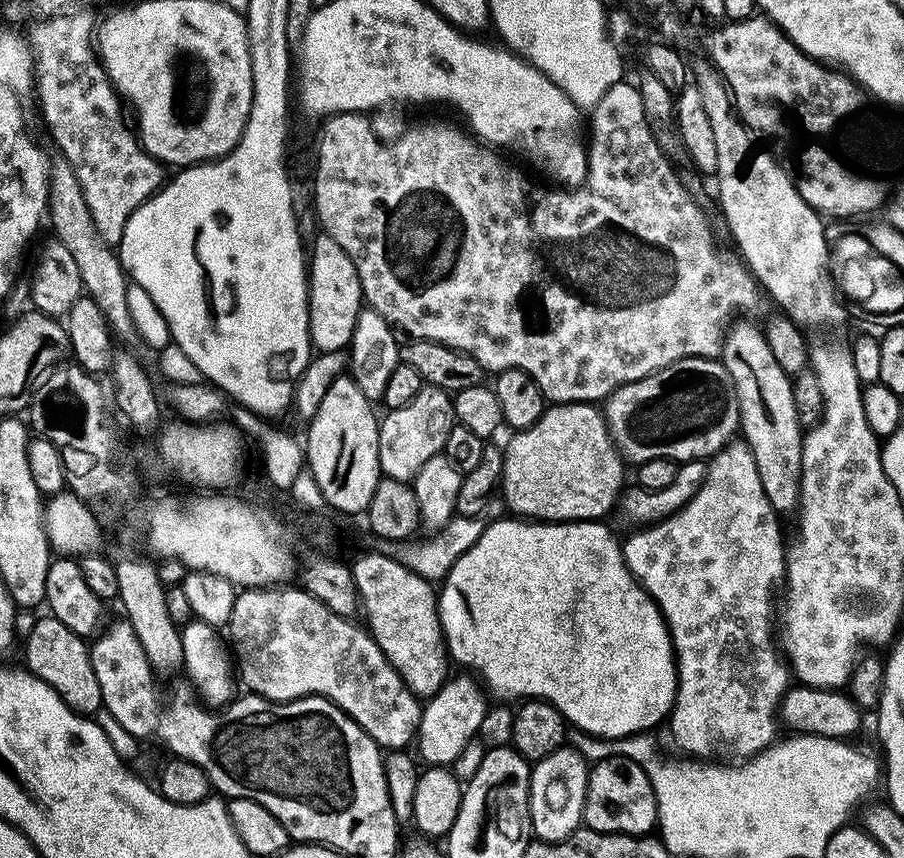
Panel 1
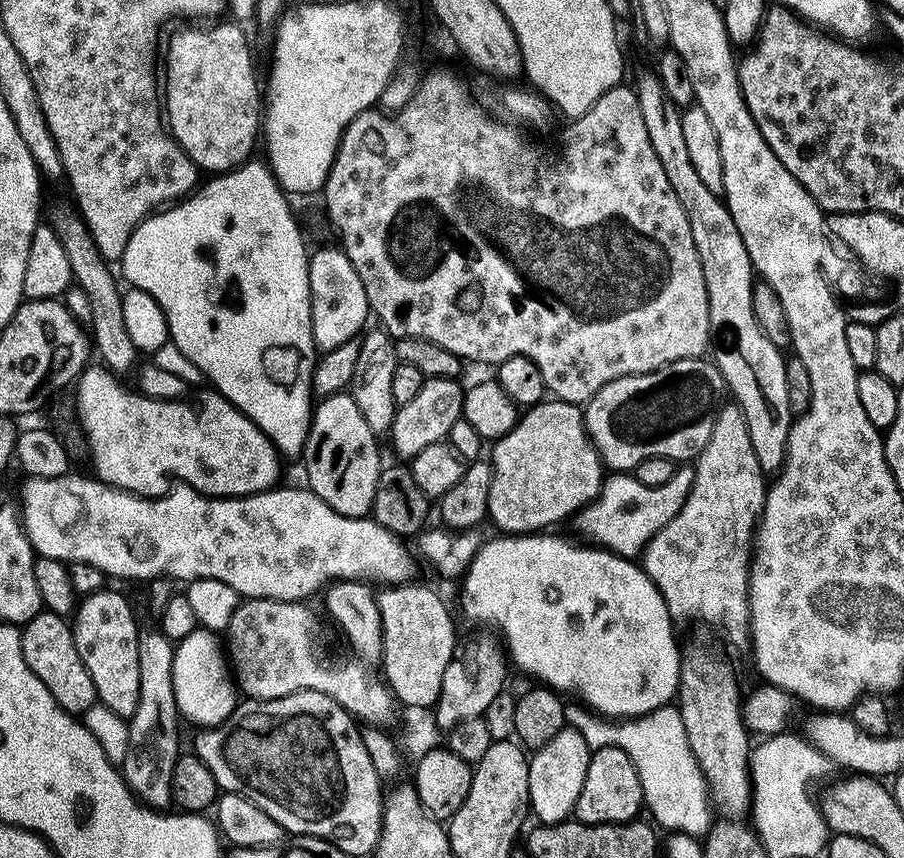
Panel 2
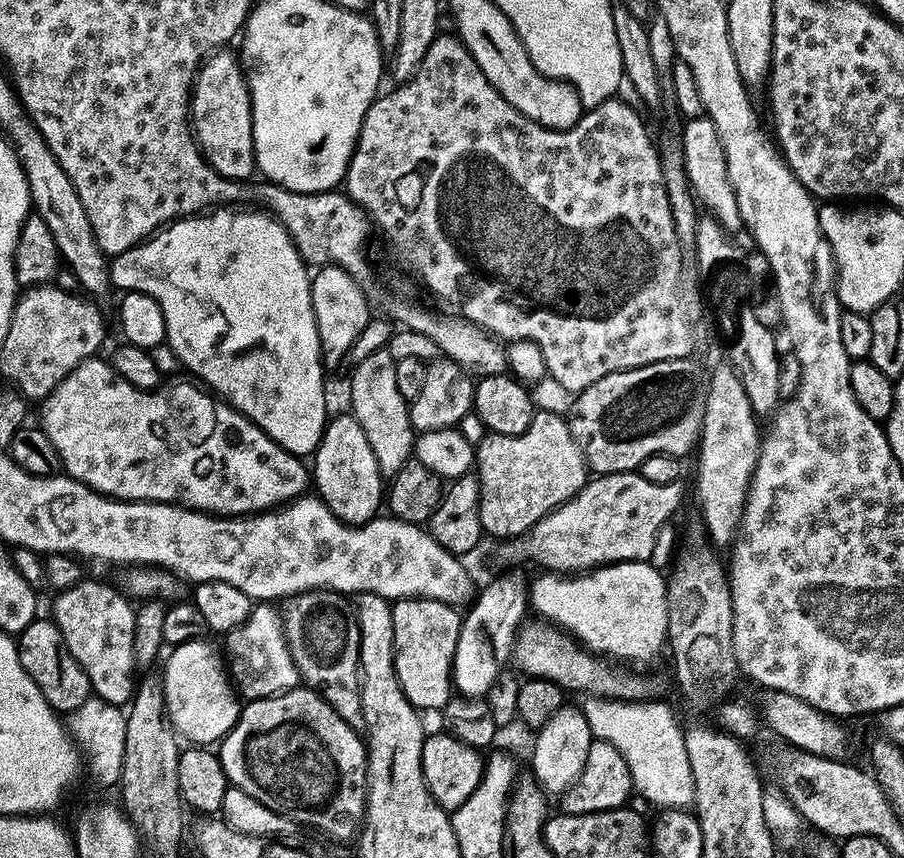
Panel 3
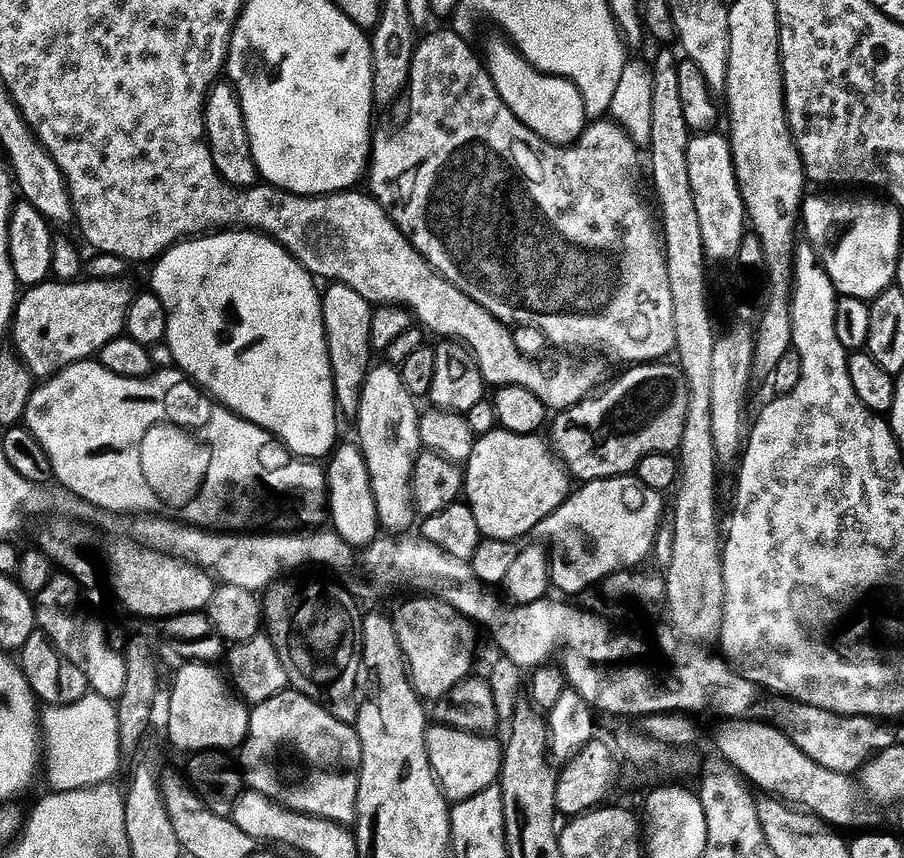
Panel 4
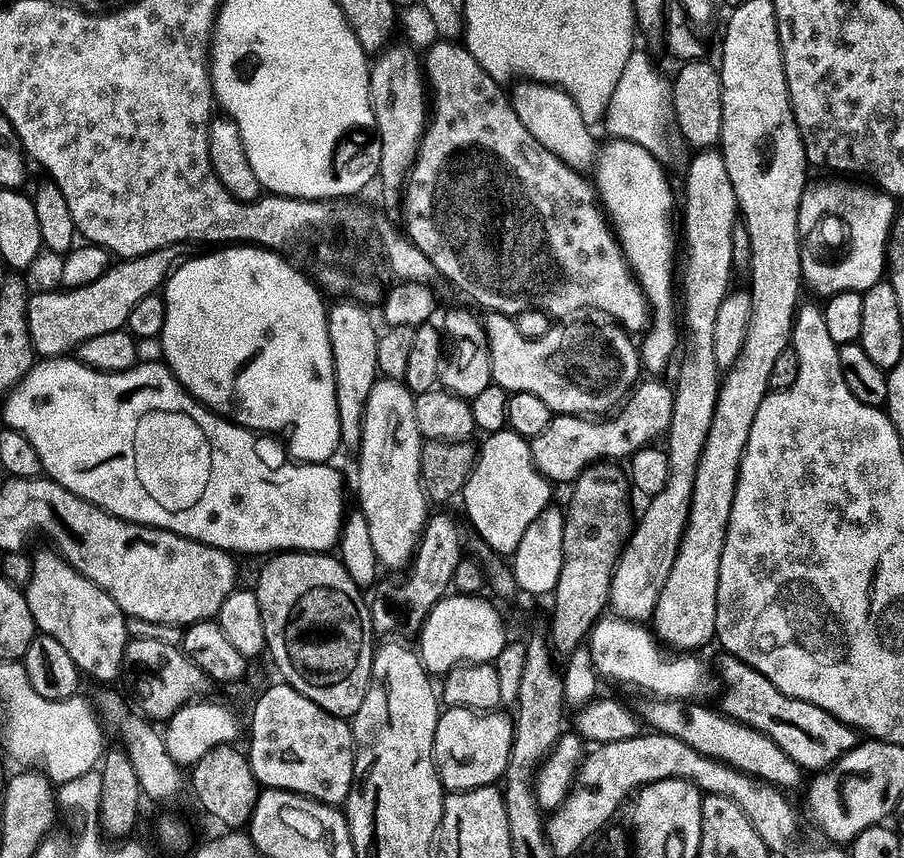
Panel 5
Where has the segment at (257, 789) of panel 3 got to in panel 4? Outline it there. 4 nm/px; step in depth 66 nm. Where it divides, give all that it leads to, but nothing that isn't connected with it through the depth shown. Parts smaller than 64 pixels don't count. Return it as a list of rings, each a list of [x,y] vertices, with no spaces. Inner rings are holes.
[[[285,690],[250,712],[248,738],[239,749],[242,780],[251,791],[307,816],[355,825],[362,746],[351,724],[344,724],[319,702]]]

